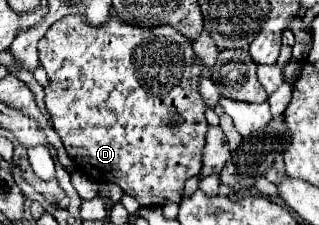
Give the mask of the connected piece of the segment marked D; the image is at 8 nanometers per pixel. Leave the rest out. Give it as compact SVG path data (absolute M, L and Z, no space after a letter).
M65 16L59 24L53 24L49 28L47 36L39 40L39 62L47 72L49 84L45 86L45 106L51 116L53 128L63 140L63 146L67 154L73 158L73 162L79 166L83 174L93 178L95 182L113 182L117 184L125 194L137 198L141 206L163 206L167 202L179 202L183 196L183 186L189 178L199 176L201 170L201 152L205 144L207 134L207 120L205 120L205 102L199 94L199 80L203 74L201 60L195 58L195 52L191 48L191 40L187 40L183 34L179 34L171 26L157 26L157 28L141 28L133 24L125 24L119 16L109 16L101 26L91 26L81 16Z

